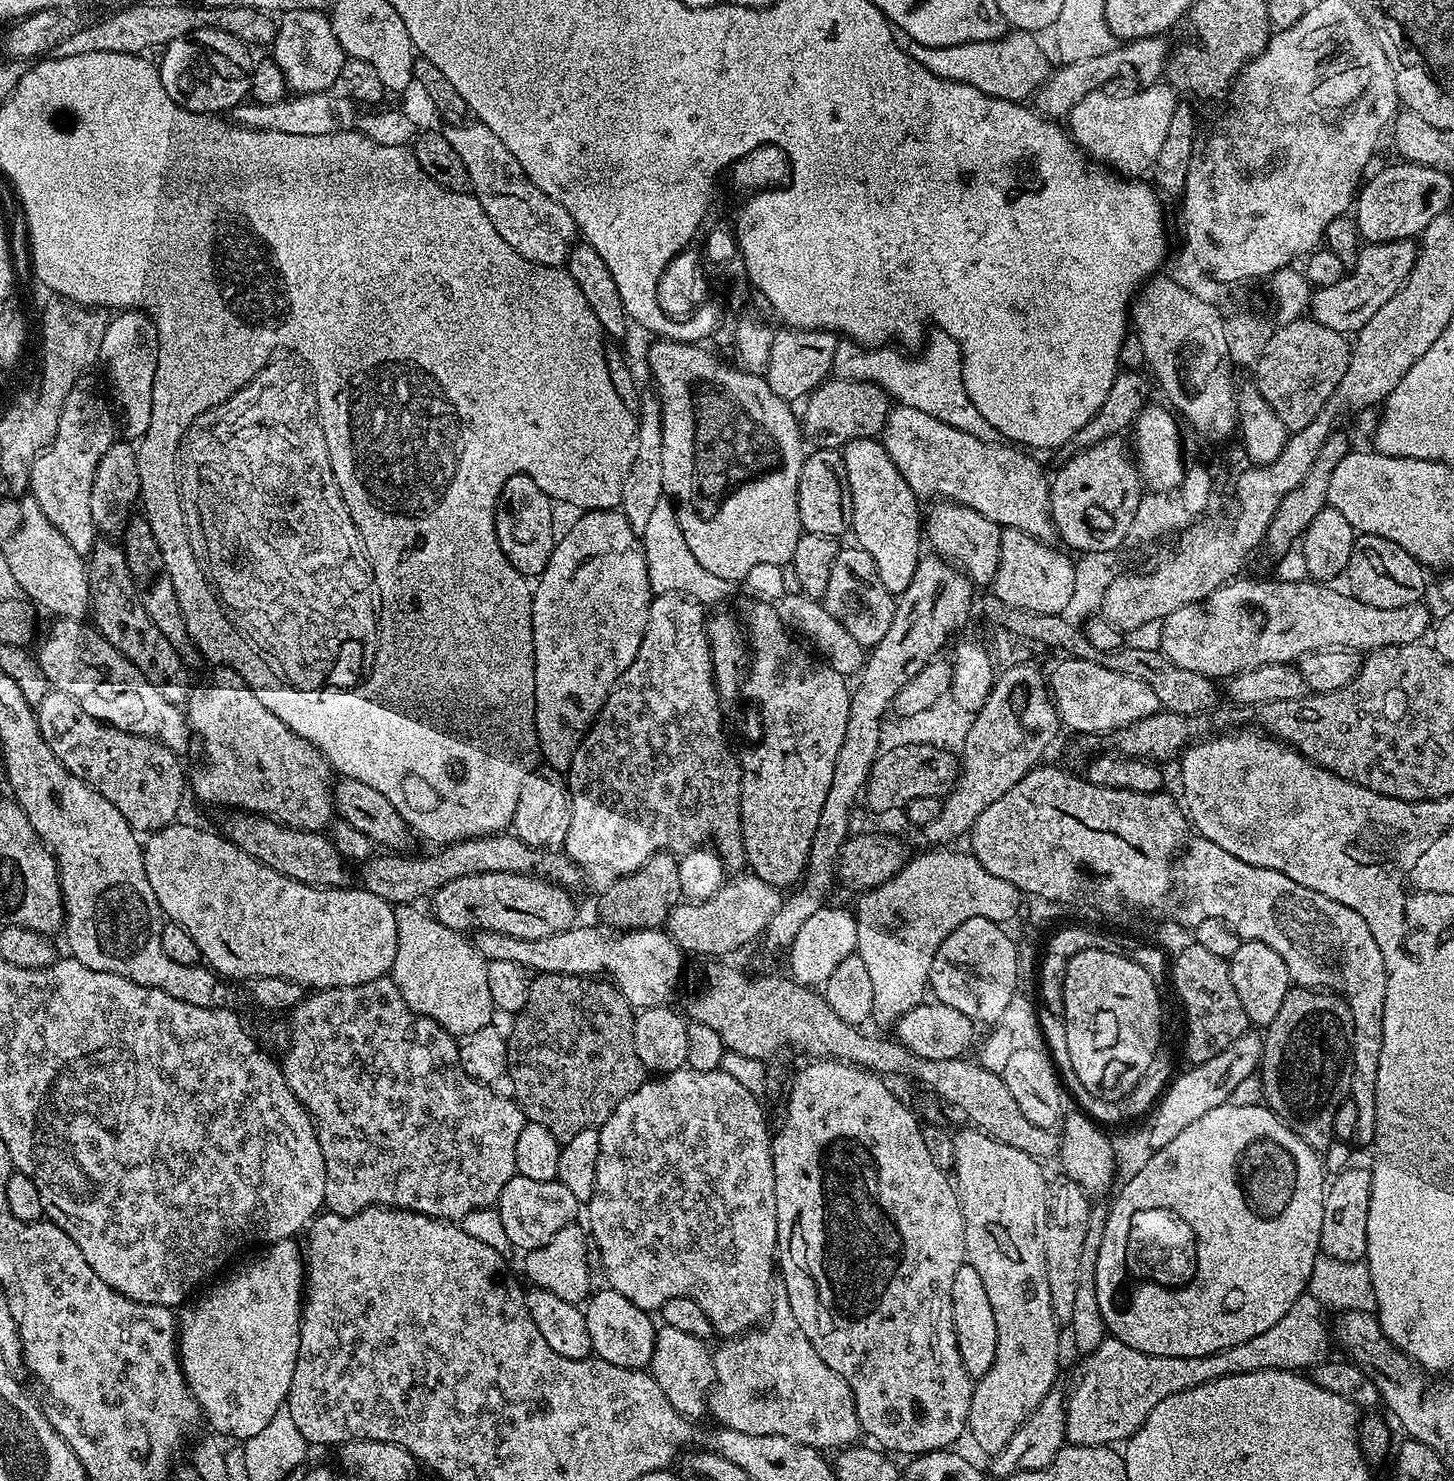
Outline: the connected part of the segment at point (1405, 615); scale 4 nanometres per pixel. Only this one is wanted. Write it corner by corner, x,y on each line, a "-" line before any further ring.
1237,578
1227,584
1222,584
1220,587
1216,588
1210,593
1206,598
1202,598
1198,602
1190,602
1186,606
1182,606
1178,610
1174,610
1169,616
1164,617
1162,623
1159,625
1160,628
1160,644
1158,643
1159,651
1163,652
1166,658
1170,658
1170,662
1174,662
1178,666
1182,666
1186,670
1194,670
1198,674
1203,676
1210,676
1213,678
1231,678
1238,672
1249,672
1251,668
1257,668
1258,666
1266,666
1267,664
1292,664
1293,662
1299,661
1301,656
1308,655
1309,652
1322,652
1325,648
1347,648
1353,652
1358,652
1361,654
1367,654
1369,652
1375,652
1378,648
1385,648
1386,646
1402,646
1403,644
1415,644
1417,642
1423,641
1425,637
1429,635
1430,625
1433,623
1434,616
1424,609
1425,605
1423,603
1411,604
1410,606
1398,606
1394,610
1382,610
1378,606
1366,606
1366,602
1353,598
1347,591
1339,592
1338,589
1332,588
1336,586
1329,586
1324,582
1313,582
1311,579
1303,578
1304,580
1244,580
1245,578

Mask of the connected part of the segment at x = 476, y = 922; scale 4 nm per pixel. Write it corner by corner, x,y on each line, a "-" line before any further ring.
490,872
474,873
455,878
430,896
431,911
442,926
450,926
457,934
467,933
467,928
476,932
501,932
510,937
546,938
550,934
562,933
576,923
576,906
571,891
563,885
531,873

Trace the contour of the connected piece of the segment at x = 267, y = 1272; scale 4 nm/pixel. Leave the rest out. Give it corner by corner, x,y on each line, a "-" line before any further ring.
291,1239
280,1240
277,1244
267,1245
261,1251
264,1253
261,1254
260,1260
252,1260
249,1264
242,1265
237,1272
230,1273
228,1280
222,1281
221,1284
213,1283
211,1285
213,1288
185,1316
181,1315
179,1317
178,1355
180,1358
180,1369
184,1371
184,1381
188,1384
188,1389
192,1392
194,1399
199,1402
200,1411
206,1424
208,1420
209,1426
213,1428
209,1429
221,1437
233,1436
236,1439
233,1441
236,1442
249,1440
254,1434
259,1434
262,1430
266,1430
266,1422
270,1422
270,1418
274,1418
274,1414
285,1407
288,1391
290,1390
290,1382
294,1378
294,1366
298,1358
298,1350
300,1349
300,1318
302,1305
306,1299
306,1260
302,1255
301,1245
299,1248
296,1243
295,1239

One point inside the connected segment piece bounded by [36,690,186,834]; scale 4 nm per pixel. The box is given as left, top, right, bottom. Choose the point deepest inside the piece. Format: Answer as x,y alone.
143,779

